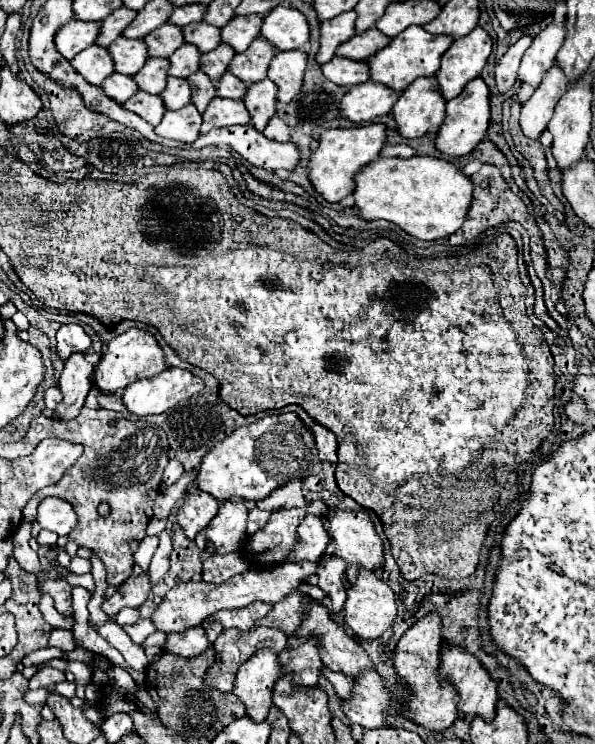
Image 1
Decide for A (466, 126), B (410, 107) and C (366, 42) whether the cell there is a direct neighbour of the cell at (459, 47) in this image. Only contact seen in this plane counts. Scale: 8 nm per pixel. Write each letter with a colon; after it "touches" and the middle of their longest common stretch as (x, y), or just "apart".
A: touches (463, 87)
B: touches (439, 88)
C: apart

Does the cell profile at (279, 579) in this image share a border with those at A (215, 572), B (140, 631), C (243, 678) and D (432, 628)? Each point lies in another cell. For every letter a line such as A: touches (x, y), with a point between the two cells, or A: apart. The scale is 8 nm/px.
A: touches (226, 579)
B: touches (154, 624)
C: apart
D: apart

